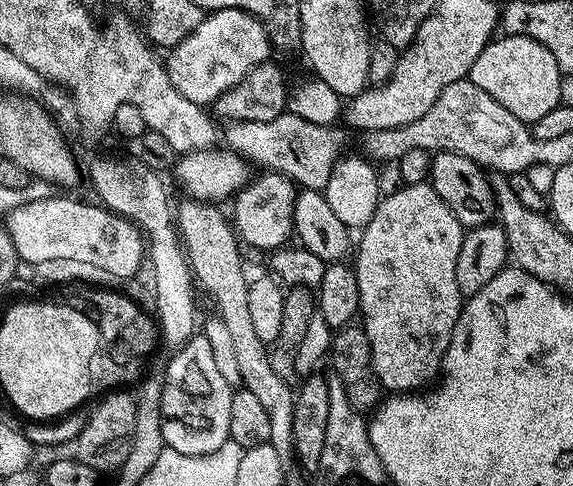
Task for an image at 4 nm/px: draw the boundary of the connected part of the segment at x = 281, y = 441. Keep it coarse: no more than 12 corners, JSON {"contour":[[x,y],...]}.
{"contour":[[174,208],[194,282],[229,329],[241,384],[269,416],[270,450],[295,453],[292,384],[249,317],[249,275],[228,216]]}

